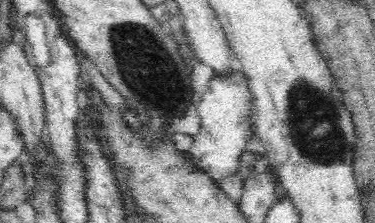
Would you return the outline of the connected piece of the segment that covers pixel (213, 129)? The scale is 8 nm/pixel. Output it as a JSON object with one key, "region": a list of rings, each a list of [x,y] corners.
{"region":[[[240,70],[234,72],[228,78],[221,78],[221,76],[215,75],[212,78],[212,82],[210,82],[210,90],[204,94],[197,108],[198,113],[200,113],[200,119],[202,119],[201,130],[197,134],[198,138],[194,140],[192,150],[188,150],[187,154],[190,155],[192,163],[196,163],[196,166],[199,166],[218,184],[220,178],[236,174],[236,168],[240,162],[240,155],[242,152],[245,152],[247,143],[249,142],[248,136],[252,134],[253,130],[253,125],[251,124],[252,98],[250,97],[245,77],[241,74]]]}

